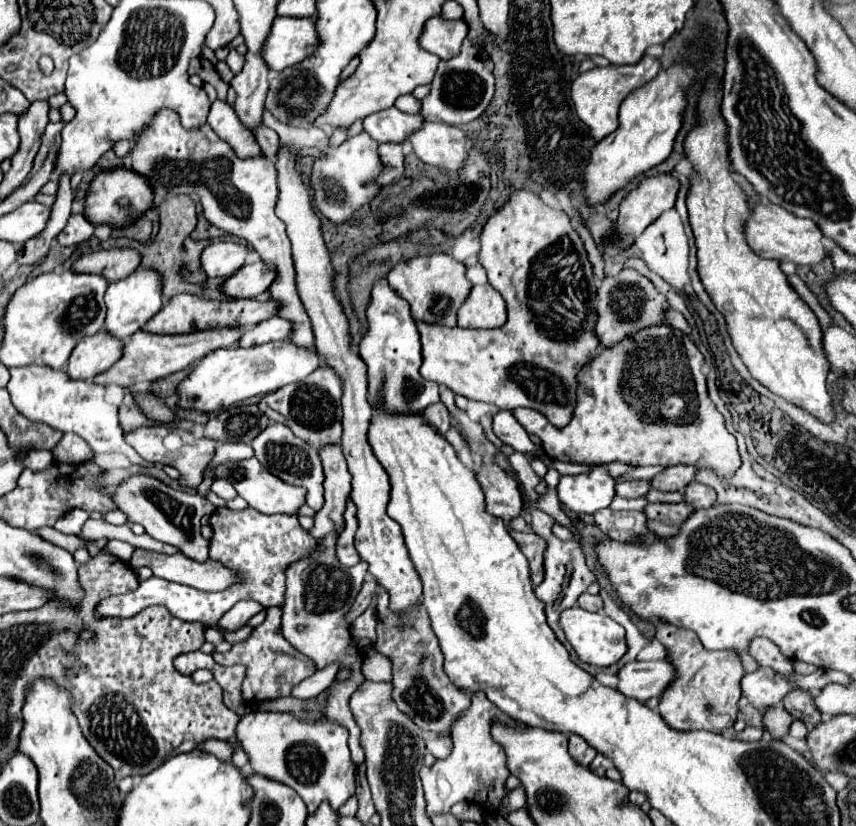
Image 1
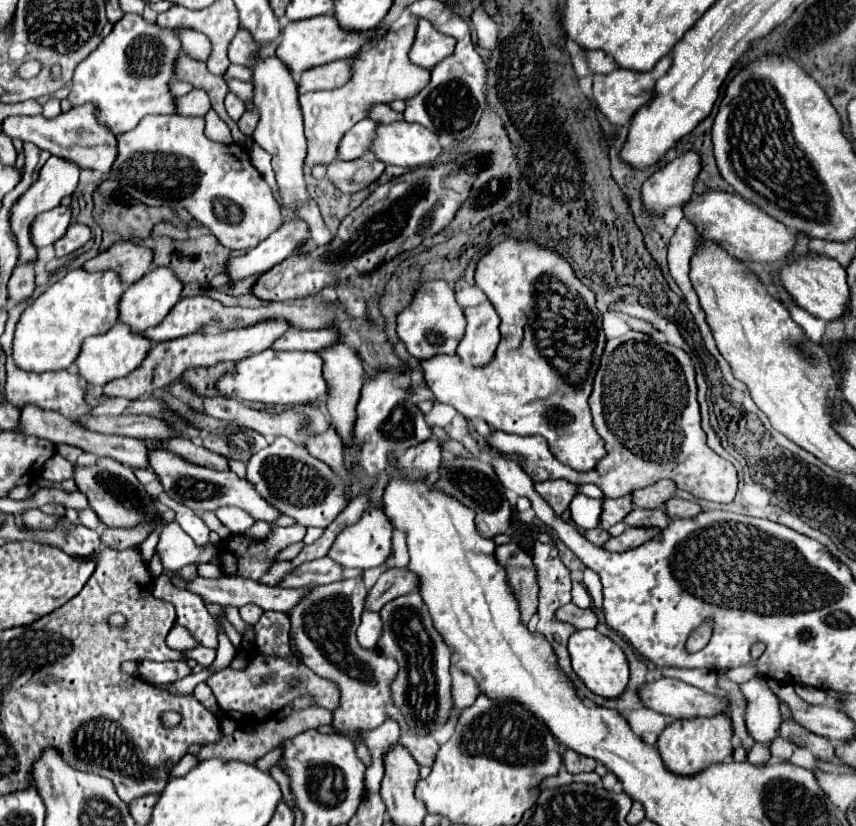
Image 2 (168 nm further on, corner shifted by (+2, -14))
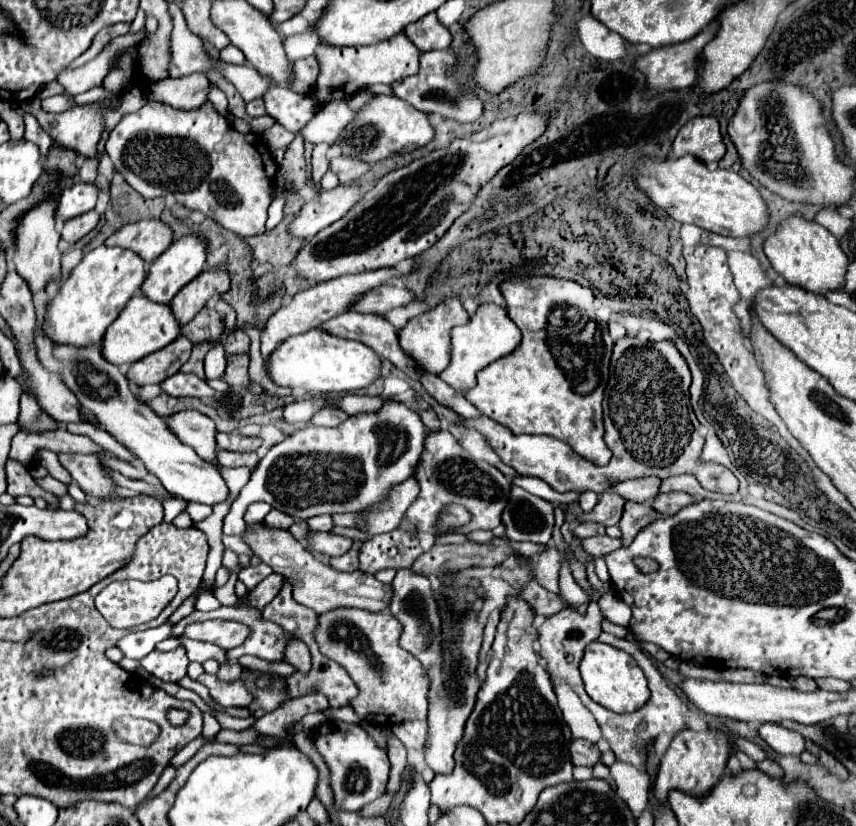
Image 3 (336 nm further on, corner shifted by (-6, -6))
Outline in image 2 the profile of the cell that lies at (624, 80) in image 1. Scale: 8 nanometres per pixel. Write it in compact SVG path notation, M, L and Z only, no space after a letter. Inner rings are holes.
M665 57L657 63L657 67L653 67L653 71L647 71L645 75L637 75L633 71L621 71L615 69L607 75L595 75L593 77L593 101L595 101L595 109L611 123L611 125L627 125L631 115L645 105L645 101L649 101L653 97L653 85L659 77L663 77L667 73L667 69L671 67L671 59Z

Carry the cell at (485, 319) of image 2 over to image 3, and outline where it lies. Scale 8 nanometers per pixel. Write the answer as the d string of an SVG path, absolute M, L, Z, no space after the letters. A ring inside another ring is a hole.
M483 303L475 317L461 327L451 329L451 361L445 371L441 371L441 379L457 389L459 393L467 393L475 387L475 375L477 371L485 369L489 363L509 355L517 345L521 343L521 331L517 325L509 319L507 311L495 303Z

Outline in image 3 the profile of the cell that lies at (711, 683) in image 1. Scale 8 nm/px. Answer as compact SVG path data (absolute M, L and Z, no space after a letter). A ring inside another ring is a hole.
M681 731L673 737L669 749L665 751L661 765L657 769L655 785L653 785L653 795L661 805L667 805L667 793L677 789L683 791L691 797L705 797L723 777L725 765L729 757L729 745L727 737L717 731Z

